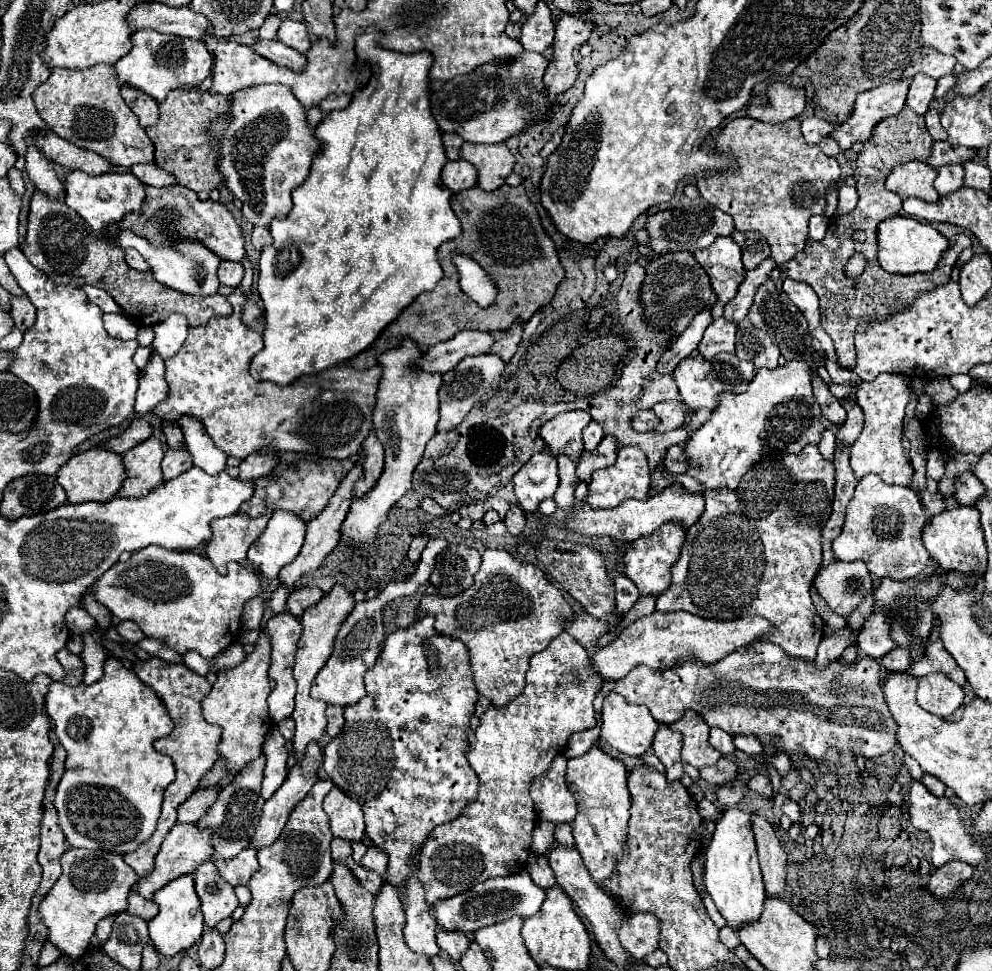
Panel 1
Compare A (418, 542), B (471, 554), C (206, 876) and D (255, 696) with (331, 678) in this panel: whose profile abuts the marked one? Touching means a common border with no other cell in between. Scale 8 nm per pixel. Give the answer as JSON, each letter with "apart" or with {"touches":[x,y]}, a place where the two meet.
{"A":{"touches":[422,552]},"B":{"touches":[435,562]},"C":"apart","D":"apart"}

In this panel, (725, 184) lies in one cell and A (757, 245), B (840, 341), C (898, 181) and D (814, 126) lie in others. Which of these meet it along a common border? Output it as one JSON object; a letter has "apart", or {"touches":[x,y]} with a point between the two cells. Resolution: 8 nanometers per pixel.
{"A":{"touches":[761,234]},"B":{"touches":[794,254]},"C":"apart","D":{"touches":[804,137]}}

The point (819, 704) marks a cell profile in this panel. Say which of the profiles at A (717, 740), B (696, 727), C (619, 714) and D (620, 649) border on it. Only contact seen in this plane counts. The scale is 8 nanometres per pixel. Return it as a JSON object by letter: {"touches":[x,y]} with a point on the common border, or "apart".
{"A":{"touches":[723,730]},"B":{"touches":[696,713]},"C":{"touches":[637,704]},"D":{"touches":[686,658]}}

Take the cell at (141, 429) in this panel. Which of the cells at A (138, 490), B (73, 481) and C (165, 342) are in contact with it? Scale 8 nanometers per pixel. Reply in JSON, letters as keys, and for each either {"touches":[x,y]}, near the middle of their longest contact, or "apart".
{"A":{"touches":[137,445]},"B":{"touches":[110,450]},"C":"apart"}

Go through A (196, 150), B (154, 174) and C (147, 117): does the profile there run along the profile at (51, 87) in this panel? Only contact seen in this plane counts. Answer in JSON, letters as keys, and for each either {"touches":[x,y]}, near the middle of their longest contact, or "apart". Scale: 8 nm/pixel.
{"A":{"touches":[152,143]},"B":{"touches":[142,163]},"C":{"touches":[131,109]}}

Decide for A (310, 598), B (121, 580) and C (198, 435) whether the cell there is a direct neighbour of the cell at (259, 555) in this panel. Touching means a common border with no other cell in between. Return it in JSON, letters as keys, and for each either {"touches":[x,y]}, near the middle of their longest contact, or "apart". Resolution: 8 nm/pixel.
{"A":"apart","B":{"touches":[255,571]},"C":"apart"}

